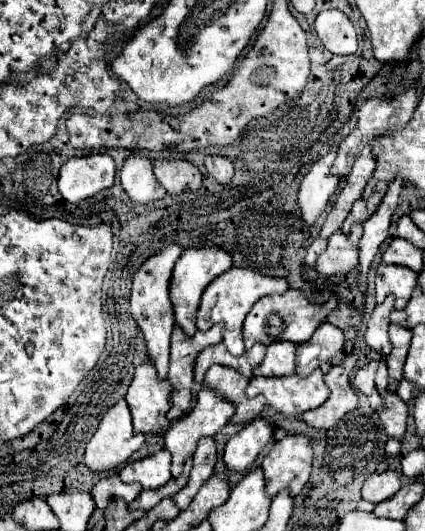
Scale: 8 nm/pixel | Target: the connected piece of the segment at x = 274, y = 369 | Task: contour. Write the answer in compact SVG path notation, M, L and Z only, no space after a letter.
M277 341L277 345L269 345L265 361L257 369L257 375L261 375L261 377L287 377L291 373L295 373L295 345L291 341Z

